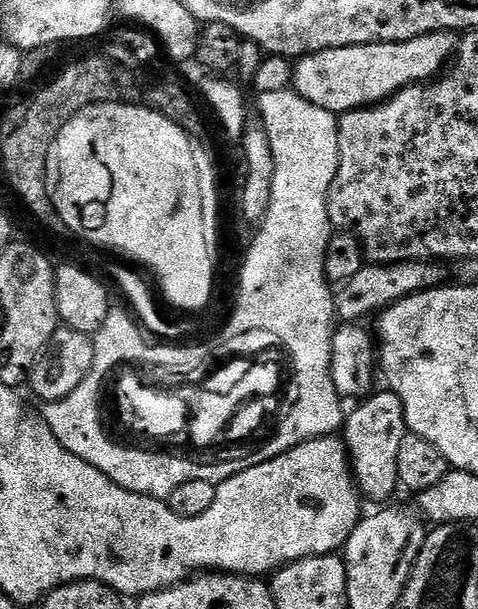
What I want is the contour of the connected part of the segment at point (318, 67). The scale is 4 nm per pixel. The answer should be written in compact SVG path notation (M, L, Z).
M445 30L404 42L329 48L316 54L305 54L294 63L293 89L311 104L317 104L319 108L338 116L350 110L359 110L362 106L386 102L407 86L432 81L454 58L456 49L456 35Z

